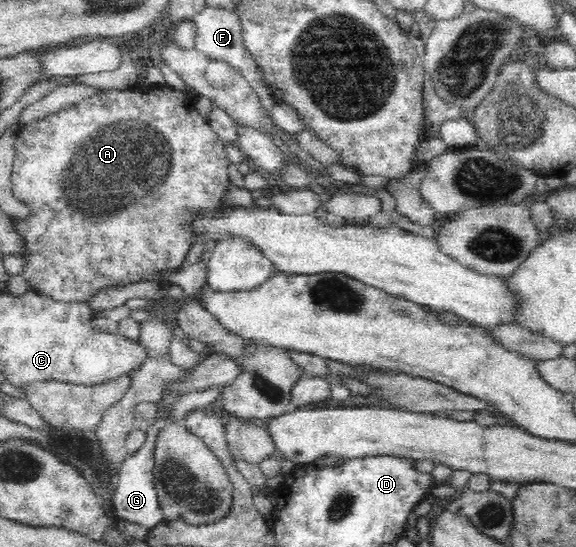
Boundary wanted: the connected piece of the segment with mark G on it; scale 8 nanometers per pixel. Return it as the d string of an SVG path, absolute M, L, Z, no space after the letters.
M167 390L162 392L161 397L156 402L156 405L160 407L160 416L145 432L145 443L143 447L137 453L128 456L123 461L121 471L119 471L119 475L117 476L115 495L113 495L112 499L112 507L117 519L125 519L129 524L139 524L149 529L165 520L163 508L159 506L159 500L157 499L155 474L153 474L153 469L155 469L155 441L157 441L159 433L167 425L175 422L173 420L173 413L175 413L175 405L181 401L181 396L181 392L167 392Z

